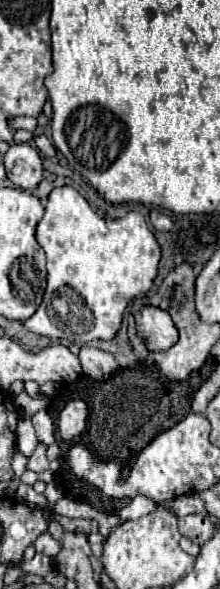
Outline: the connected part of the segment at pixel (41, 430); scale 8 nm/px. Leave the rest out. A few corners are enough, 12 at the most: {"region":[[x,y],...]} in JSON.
{"region":[[48,411],[32,417],[38,439],[44,445],[56,441],[56,429]]}

